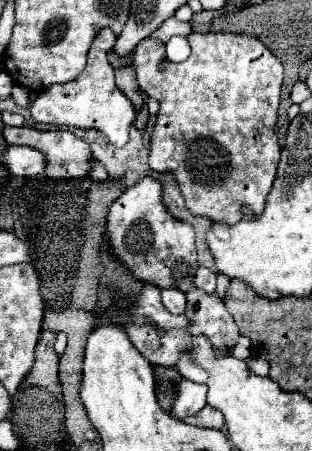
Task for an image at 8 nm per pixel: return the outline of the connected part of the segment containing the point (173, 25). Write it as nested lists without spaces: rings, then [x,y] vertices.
[[[173,16],[165,20],[158,30],[152,33],[151,37],[158,38],[158,40],[162,40],[162,42],[168,42],[168,40],[170,40],[172,36],[176,36],[176,34],[188,36],[190,32],[192,32],[190,22],[180,22],[180,20],[176,20]]]

